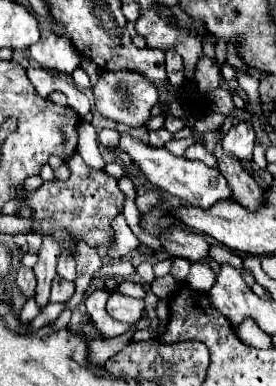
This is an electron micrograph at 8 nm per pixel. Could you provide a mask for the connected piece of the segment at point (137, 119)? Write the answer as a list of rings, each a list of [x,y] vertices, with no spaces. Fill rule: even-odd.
[[[117,70],[117,72],[103,72],[99,82],[93,86],[93,98],[95,98],[95,110],[109,120],[133,126],[133,128],[147,128],[147,122],[151,120],[151,108],[159,102],[159,92],[155,90],[153,82],[145,78],[143,74],[137,74],[133,70]]]

